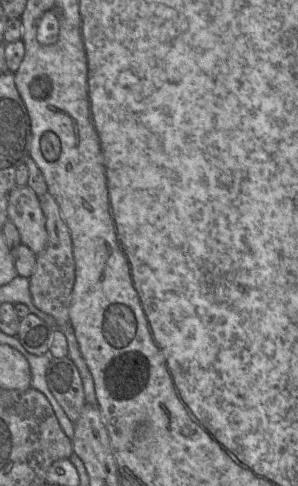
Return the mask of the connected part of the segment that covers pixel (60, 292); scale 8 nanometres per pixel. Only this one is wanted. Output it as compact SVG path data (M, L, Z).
M49 192L38 196L40 206L46 219L47 243L36 256L36 267L29 278L29 290L34 305L42 312L52 316L56 328L70 324L70 297L75 283L75 261L73 244L68 226L66 225L59 206Z

